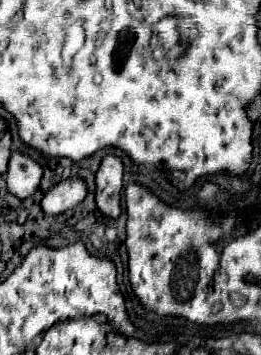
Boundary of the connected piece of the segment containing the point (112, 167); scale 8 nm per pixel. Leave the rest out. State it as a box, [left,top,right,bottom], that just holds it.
[95,156,123,218]

